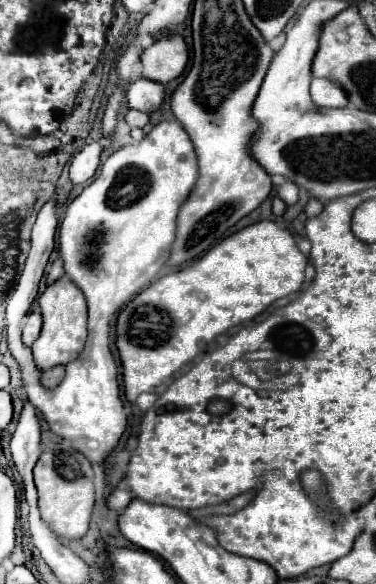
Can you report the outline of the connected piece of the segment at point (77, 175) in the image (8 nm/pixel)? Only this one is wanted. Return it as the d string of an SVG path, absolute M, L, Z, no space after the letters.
M96 141L96 143L86 145L82 151L74 155L70 163L70 179L74 185L86 183L90 177L94 177L100 165L100 153L102 153L102 145Z

